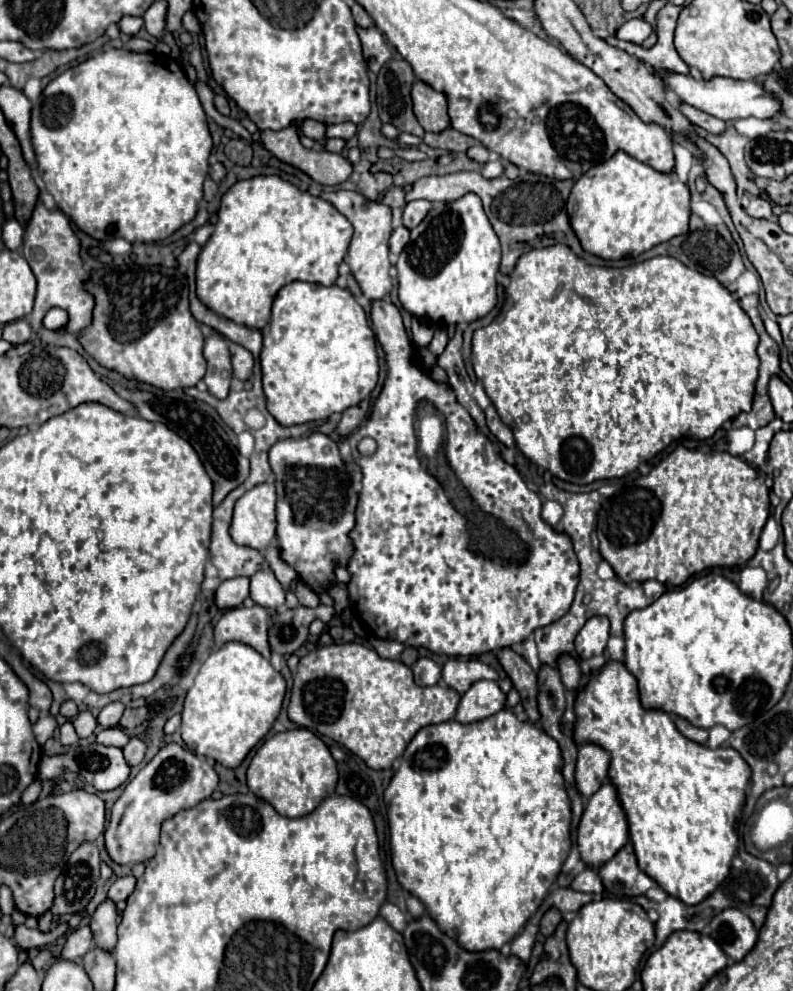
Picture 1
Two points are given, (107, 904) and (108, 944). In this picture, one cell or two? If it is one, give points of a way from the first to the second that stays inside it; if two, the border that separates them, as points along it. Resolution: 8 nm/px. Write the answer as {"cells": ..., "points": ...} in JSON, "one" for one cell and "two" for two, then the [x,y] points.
{"cells":"one","points":[[103,924]]}

